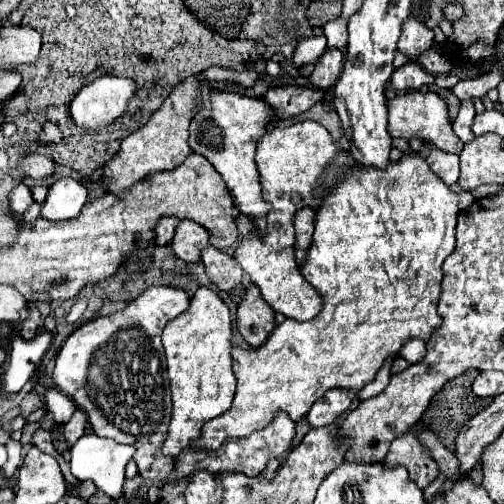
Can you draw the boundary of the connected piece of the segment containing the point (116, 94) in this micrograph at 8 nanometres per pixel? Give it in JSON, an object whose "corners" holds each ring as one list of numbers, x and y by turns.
{"corners":[[103,75,85,85,71,101,73,121,87,129,97,131,119,119,129,105,129,99,137,91,133,79]]}

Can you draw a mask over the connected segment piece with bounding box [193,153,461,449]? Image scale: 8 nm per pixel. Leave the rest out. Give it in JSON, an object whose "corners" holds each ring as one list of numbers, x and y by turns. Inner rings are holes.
{"corners":[[405,153,399,163,391,163,385,171,373,167,347,171,343,183,325,197,317,211,313,243,307,251,307,263,301,267,301,273,325,299,321,313,305,323,285,319,259,349,233,347,233,371,237,375,233,407,217,419,207,421,201,439,193,447,219,449,225,439,247,437,267,427,279,411,299,421,329,389,361,391,361,387,375,379,383,361,399,353,405,341,413,337,429,341,433,329,441,323,437,313,439,285,443,279,441,265,455,249,459,211,459,195,417,153]]}

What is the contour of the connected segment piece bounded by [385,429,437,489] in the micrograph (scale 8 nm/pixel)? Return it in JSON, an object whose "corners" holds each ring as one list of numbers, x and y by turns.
{"corners":[[407,431,391,443,391,449,385,457,385,467,403,465,409,471,411,481,425,489,437,477,437,463,429,457,429,451,419,445,415,431]]}

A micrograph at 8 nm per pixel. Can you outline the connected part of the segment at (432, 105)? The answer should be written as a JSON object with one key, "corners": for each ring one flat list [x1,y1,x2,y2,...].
{"corners":[[407,91,403,95,397,95,387,101,389,119,387,119,387,131,391,137,403,137,403,139,421,139,427,143,433,143,437,149,447,153,461,153,463,143,453,133,449,111,445,101,435,93,419,93,419,91]]}

